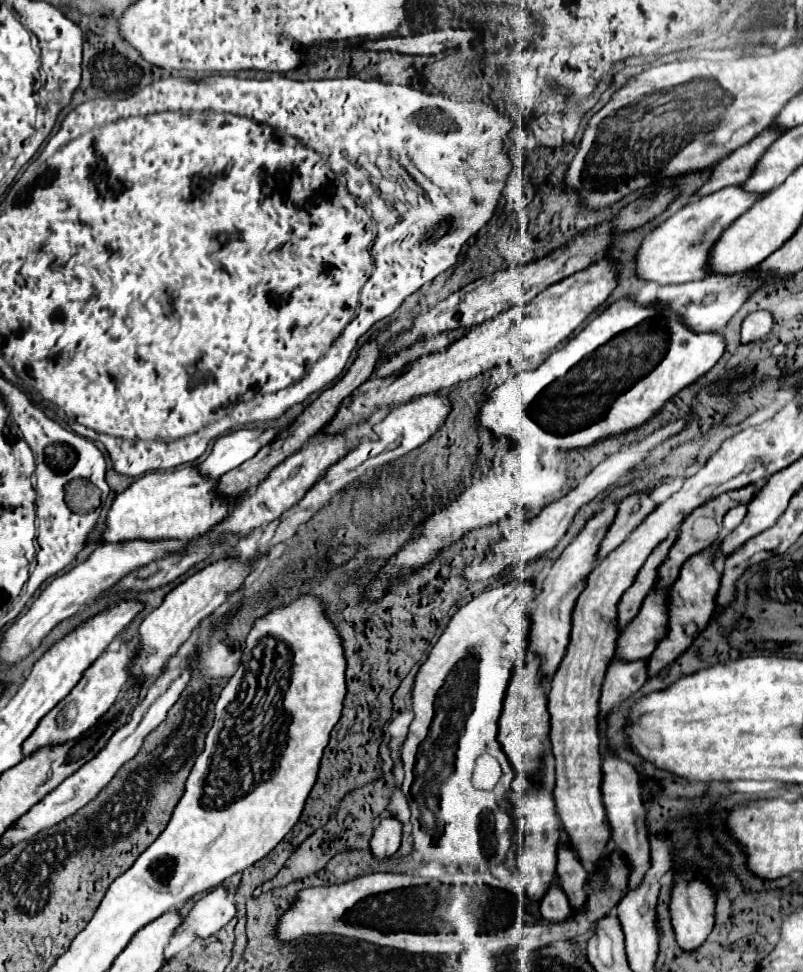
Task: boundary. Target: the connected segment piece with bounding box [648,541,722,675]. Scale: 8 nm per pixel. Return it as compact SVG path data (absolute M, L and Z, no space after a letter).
M718 541L708 549L708 551L700 551L696 555L692 555L680 569L678 579L672 583L672 597L670 597L670 621L668 621L668 635L664 637L664 641L660 643L660 647L656 647L656 653L648 659L648 673L656 675L664 665L676 661L682 651L686 651L694 637L706 627L706 623L710 621L714 609L716 609L716 593L720 587L720 577L722 571L716 569L716 551L718 551Z

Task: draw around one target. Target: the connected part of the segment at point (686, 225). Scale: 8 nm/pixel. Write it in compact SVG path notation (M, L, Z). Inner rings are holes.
M724 187L722 191L702 197L700 201L688 203L676 215L644 235L640 249L634 255L636 277L660 285L706 279L708 273L704 273L704 257L708 255L708 247L740 213L744 213L744 209L748 209L748 205L756 203L756 199L760 197L748 197L748 193L740 193L736 187Z

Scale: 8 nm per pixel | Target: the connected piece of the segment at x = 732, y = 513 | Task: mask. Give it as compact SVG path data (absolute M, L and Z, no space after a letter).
M738 505L738 507L730 509L730 511L724 515L724 531L730 533L732 529L736 529L736 527L742 523L744 515L746 515L746 505Z

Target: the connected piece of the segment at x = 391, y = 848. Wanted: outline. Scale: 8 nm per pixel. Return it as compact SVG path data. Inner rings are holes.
M392 815L382 817L370 839L370 851L378 861L388 859L398 851L400 839L402 839L402 823Z

